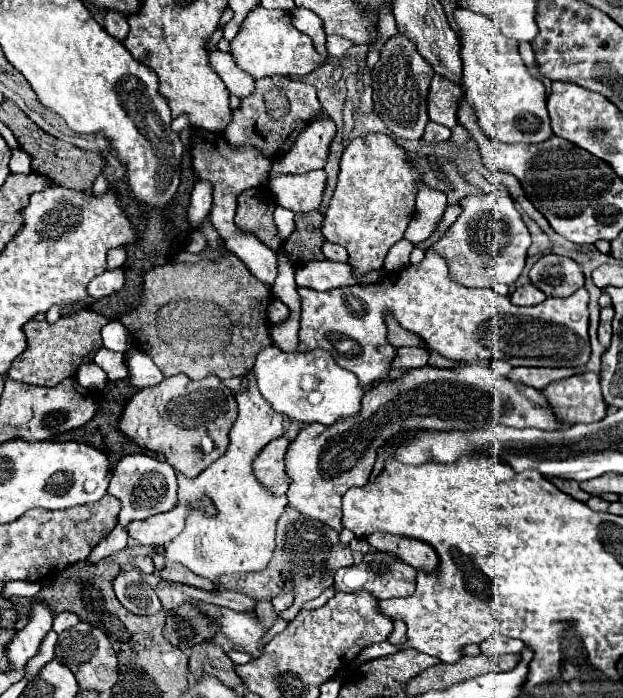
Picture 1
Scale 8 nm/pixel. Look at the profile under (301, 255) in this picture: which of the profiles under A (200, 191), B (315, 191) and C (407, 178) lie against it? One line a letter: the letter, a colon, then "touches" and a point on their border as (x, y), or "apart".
A: apart
B: touches (305, 212)
C: touches (322, 226)

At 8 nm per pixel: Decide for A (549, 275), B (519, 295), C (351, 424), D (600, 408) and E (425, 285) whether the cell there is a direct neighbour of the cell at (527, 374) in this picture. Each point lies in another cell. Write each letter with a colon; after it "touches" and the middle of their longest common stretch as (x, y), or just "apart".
A: apart
B: apart
C: touches (524, 384)
D: touches (563, 379)
E: touches (560, 366)

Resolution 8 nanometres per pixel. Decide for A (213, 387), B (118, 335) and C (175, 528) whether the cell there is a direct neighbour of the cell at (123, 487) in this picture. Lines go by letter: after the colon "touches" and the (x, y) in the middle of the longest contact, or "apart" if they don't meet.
A: touches (168, 463)
B: apart
C: touches (147, 517)

